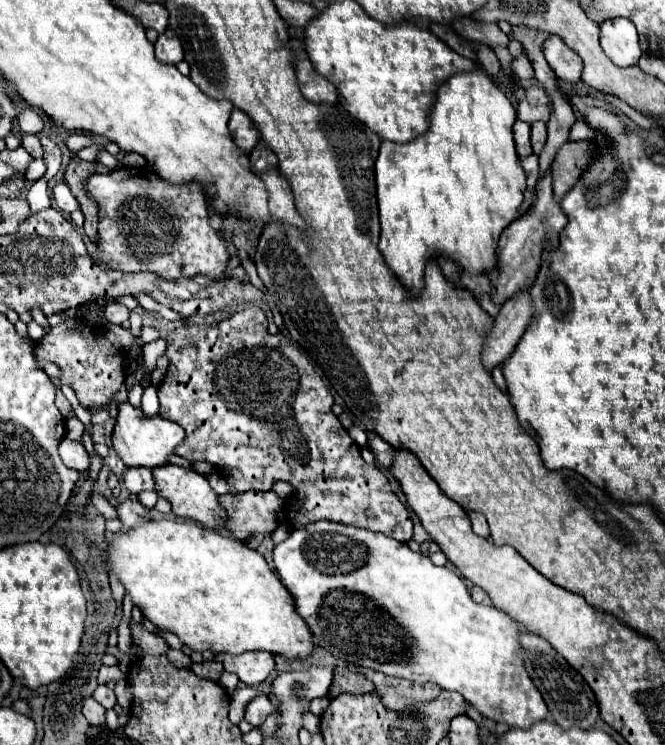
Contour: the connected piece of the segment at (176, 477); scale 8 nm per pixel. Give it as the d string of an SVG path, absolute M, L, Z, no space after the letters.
M172 463L152 469L152 475L154 475L154 481L156 481L158 495L170 501L172 513L176 517L198 521L200 525L210 527L210 529L224 529L226 527L226 521L228 521L226 509L218 503L218 493L210 487L210 483L204 475L190 471L190 469L184 469L180 465L172 465Z

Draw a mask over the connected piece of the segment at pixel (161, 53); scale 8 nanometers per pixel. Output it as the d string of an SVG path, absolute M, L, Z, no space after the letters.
M166 31L166 33L158 35L158 41L154 43L154 47L156 47L156 59L162 61L162 63L176 65L184 59L182 43L172 31Z

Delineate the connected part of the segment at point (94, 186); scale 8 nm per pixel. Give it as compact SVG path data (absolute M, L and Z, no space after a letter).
M116 169L106 175L92 175L88 179L88 191L92 193L100 209L96 255L112 269L124 273L150 271L156 273L158 277L164 277L166 281L178 281L182 277L196 277L196 275L204 275L208 279L222 277L230 255L226 253L222 235L208 225L206 195L202 193L200 183L192 181L184 185L172 185L170 181L164 181L160 175L152 171L136 175L132 173L132 169Z

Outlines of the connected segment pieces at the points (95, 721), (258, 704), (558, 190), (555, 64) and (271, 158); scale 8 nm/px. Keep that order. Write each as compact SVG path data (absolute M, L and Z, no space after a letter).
M92 697L84 701L82 713L84 713L84 717L88 719L88 723L90 723L90 725L94 725L94 727L104 725L104 713L106 713L106 709L104 709L98 701L94 701Z
M258 695L256 699L252 699L252 701L248 703L244 719L246 719L250 725L260 727L270 713L272 713L272 701L268 699L268 695Z
M568 141L558 149L552 163L552 187L556 201L560 201L564 193L578 181L578 177L590 163L590 157L592 145L588 141Z
M550 35L542 45L542 53L558 79L570 83L580 81L582 61L576 57L576 53L572 53L572 49L568 49L568 45L564 45L564 41L560 41L560 37Z
M260 141L260 143L252 149L252 153L250 153L250 165L252 165L254 171L262 173L262 171L266 171L266 169L276 167L276 165L278 165L278 159L276 159L276 155Z

